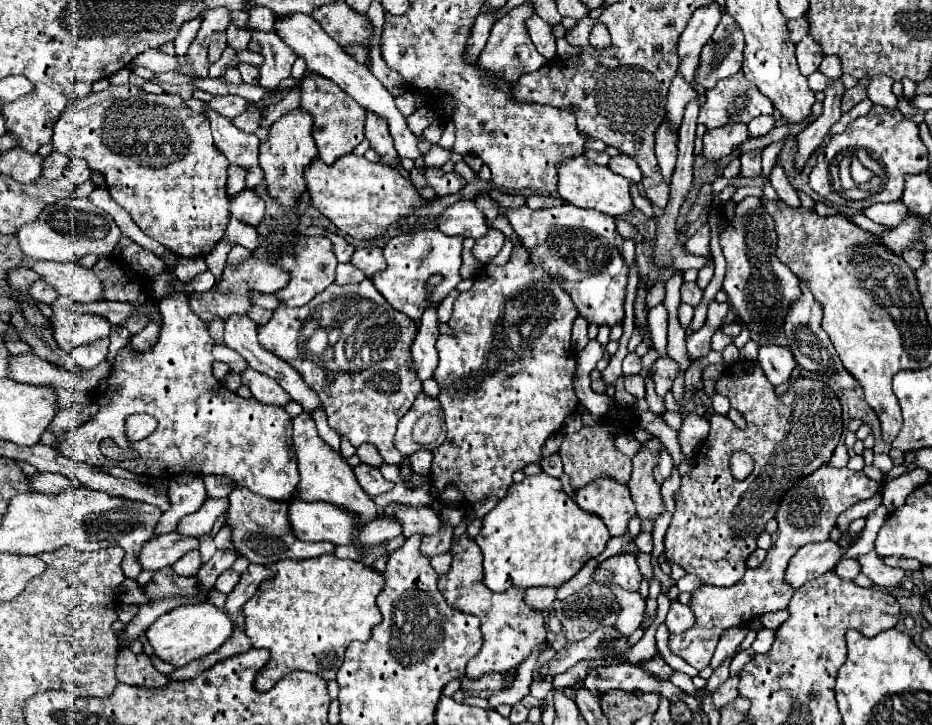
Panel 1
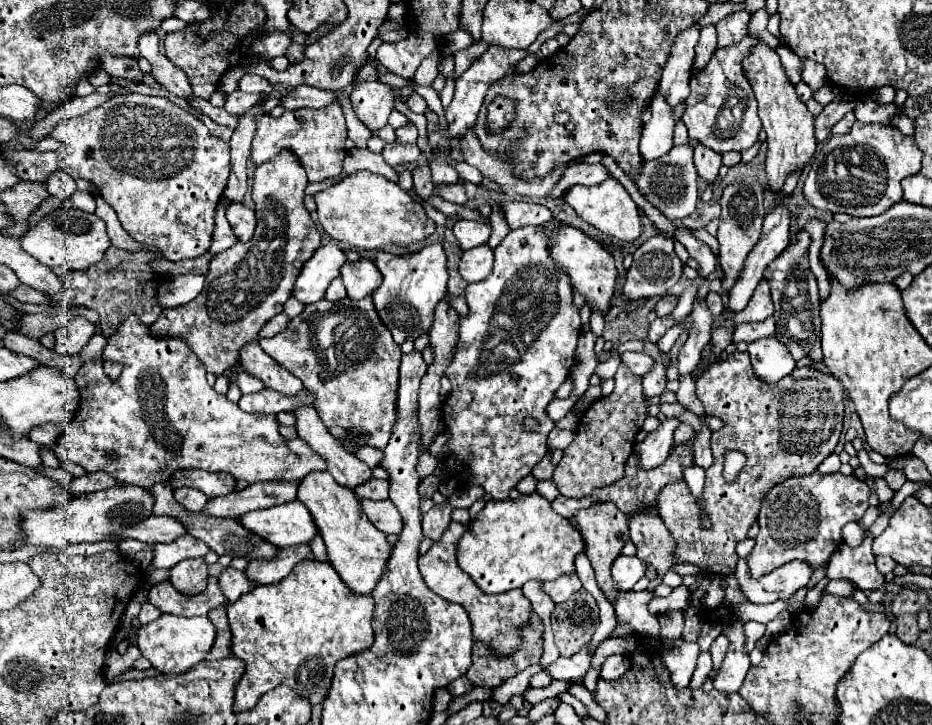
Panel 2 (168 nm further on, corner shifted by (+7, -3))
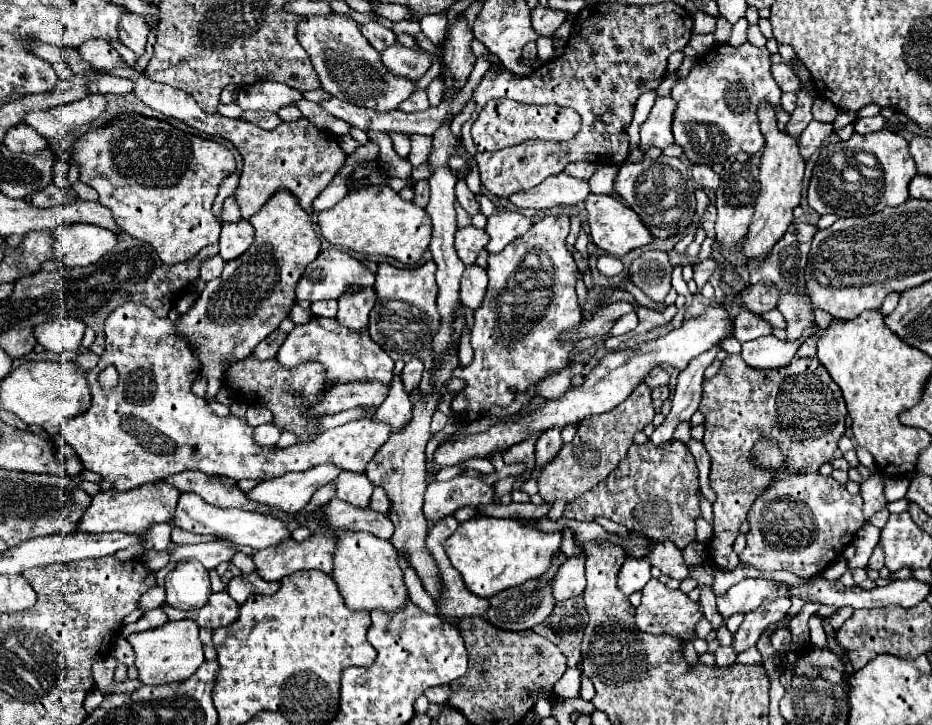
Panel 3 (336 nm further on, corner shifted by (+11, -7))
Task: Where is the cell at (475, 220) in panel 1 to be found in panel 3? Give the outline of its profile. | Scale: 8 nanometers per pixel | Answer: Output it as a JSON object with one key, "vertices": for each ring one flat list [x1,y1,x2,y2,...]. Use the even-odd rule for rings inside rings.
{"vertices":[[467,226,467,228,459,228,455,234,455,250,457,256,461,258,461,262,465,266,475,264,477,254,485,248,485,244,489,242,489,236,485,230,479,230,475,226]]}

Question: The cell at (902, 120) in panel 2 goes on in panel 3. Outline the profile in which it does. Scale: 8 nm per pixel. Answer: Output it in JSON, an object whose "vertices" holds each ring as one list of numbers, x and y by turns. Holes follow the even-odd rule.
{"vertices":[[873,116,873,118,857,118,855,120,855,132,857,134,869,134,869,132,877,132,885,126,885,118,883,116]]}

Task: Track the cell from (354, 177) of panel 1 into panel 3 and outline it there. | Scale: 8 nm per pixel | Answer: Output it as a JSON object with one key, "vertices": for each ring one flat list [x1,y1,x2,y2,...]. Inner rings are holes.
{"vertices":[[371,184,371,186,365,186,363,190,349,192,333,208,319,212,319,228,321,228,323,238,335,246,343,246,343,248,349,248,349,250,355,250,361,254,389,256,403,264,417,264,423,258,423,254,431,242,431,218,427,218,427,212,423,208,415,206,413,202,401,200,401,196,395,190,391,190,387,184,375,184,375,186]]}

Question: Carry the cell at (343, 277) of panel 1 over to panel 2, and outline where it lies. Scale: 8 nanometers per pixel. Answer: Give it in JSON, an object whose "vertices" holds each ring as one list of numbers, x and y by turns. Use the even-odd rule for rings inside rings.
{"vertices":[[335,278,335,280,329,284,329,288,327,288,327,292,325,292,325,298,331,300,331,302,337,302,337,300,341,300,341,298,345,298,345,296,347,296,347,290,345,290,345,286,343,286,343,280,341,280,341,278]]}

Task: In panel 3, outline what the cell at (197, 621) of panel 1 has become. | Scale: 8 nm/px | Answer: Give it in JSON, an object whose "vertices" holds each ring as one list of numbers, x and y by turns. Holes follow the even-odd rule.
{"vertices":[[191,620,167,622,161,628,131,634,129,644,135,652,135,668,139,670,139,680,143,684,169,684,187,680,203,664,203,644,199,640,199,626]]}

